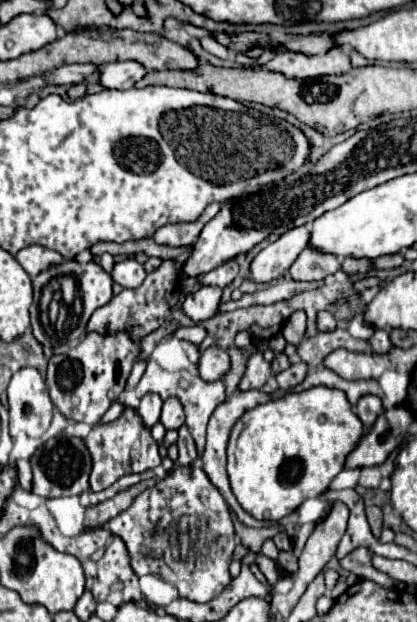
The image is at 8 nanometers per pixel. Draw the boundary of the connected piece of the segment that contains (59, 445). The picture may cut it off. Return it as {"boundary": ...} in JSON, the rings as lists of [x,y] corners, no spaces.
{"boundary":[[[52,437],[44,441],[36,453],[32,455],[32,473],[34,473],[34,489],[32,493],[40,497],[66,497],[66,495],[80,495],[90,489],[88,475],[90,475],[90,453],[82,439],[78,437]]]}

